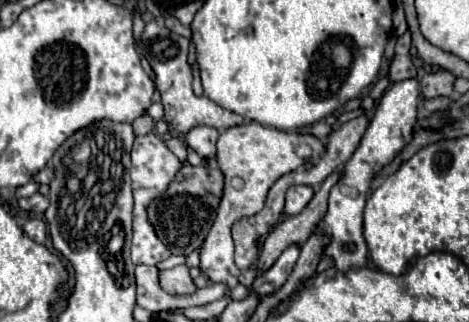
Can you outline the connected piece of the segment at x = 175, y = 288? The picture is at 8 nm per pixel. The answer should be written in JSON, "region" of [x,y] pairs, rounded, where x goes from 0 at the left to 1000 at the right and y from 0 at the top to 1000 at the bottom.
{"region":[[[371,826],[362,839],[341,839],[337,876],[358,913],[401,913],[414,907],[418,888],[401,851],[401,826]]]}

